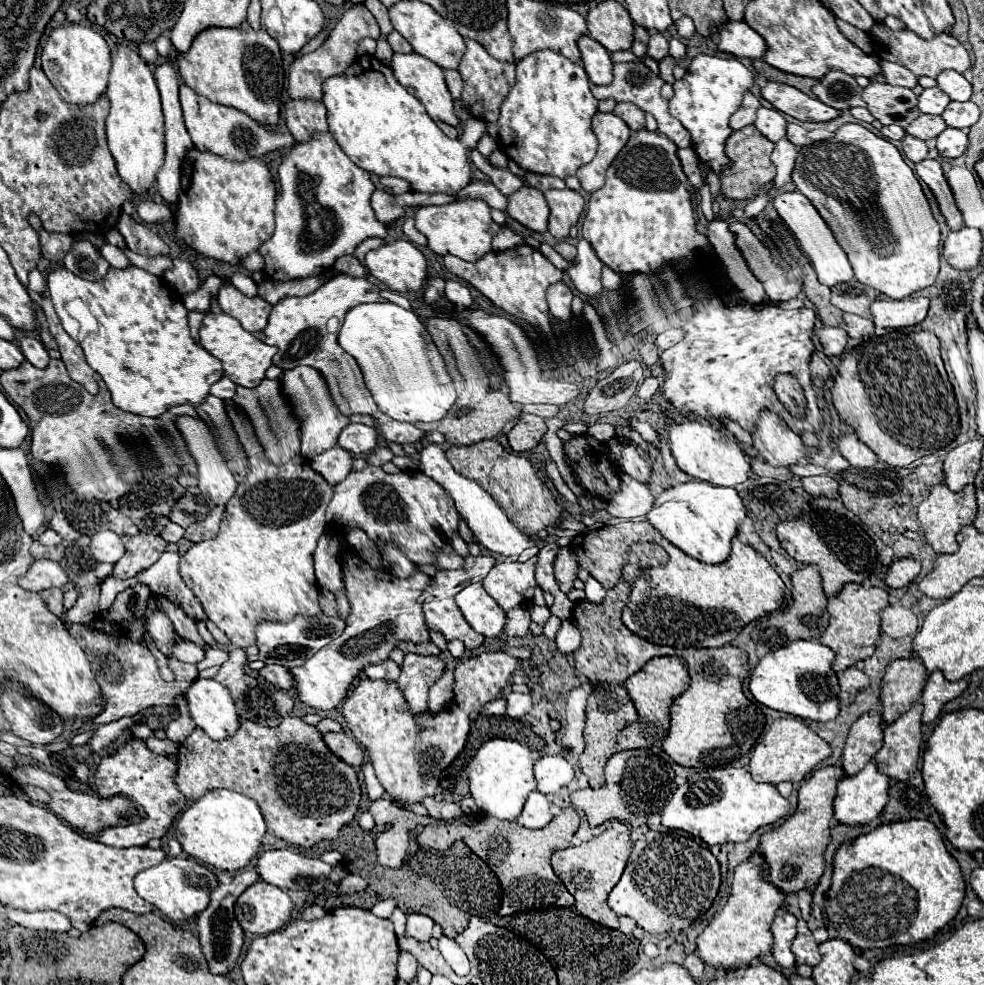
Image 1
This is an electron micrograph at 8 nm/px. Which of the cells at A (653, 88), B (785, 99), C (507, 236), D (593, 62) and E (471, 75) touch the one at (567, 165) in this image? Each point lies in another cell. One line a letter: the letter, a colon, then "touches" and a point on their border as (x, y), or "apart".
A: touches (592, 94)
B: apart
C: apart
D: touches (586, 73)
E: touches (507, 93)

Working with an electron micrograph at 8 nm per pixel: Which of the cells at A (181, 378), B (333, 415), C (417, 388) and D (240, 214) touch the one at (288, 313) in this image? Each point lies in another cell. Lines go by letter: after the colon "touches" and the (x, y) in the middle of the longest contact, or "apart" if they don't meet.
A: apart
B: touches (309, 366)
C: touches (363, 303)
D: apart

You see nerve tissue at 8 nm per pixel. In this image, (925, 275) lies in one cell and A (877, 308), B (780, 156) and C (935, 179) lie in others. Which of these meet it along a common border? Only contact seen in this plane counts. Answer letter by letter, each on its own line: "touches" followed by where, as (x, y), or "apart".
A: touches (907, 296)
B: touches (794, 164)
C: touches (915, 173)

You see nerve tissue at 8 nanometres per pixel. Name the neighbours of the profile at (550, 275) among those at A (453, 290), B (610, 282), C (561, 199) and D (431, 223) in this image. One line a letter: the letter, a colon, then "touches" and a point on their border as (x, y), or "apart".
A: touches (459, 279)
B: apart
C: apart
D: touches (466, 260)

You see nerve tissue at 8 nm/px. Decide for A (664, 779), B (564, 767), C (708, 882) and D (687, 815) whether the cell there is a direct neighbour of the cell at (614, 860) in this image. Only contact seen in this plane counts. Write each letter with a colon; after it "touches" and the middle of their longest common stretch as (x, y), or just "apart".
A: touches (625, 823)
B: apart
C: touches (617, 883)
D: apart

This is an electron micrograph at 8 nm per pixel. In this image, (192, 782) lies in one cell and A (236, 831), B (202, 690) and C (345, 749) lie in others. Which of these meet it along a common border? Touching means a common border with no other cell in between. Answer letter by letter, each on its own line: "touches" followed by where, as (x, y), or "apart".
A: touches (241, 794)
B: touches (214, 738)
C: touches (335, 754)

